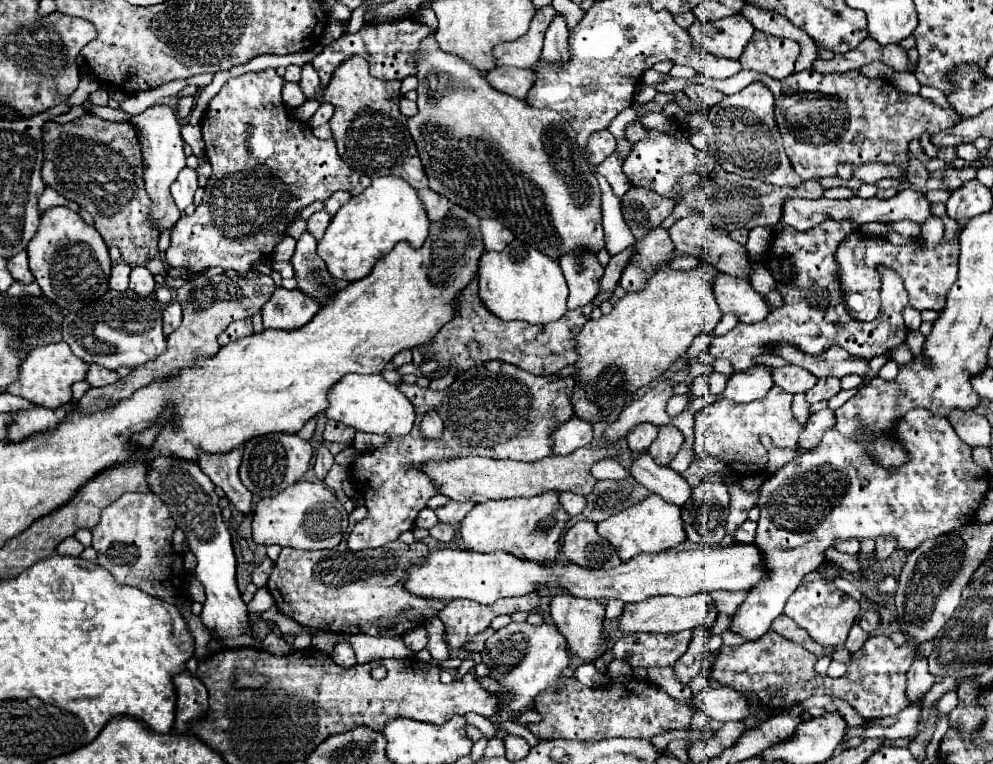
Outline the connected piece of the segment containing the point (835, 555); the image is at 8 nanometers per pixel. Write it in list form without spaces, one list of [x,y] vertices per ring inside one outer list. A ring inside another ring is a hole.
[[[830,547],[825,552],[824,562],[832,562],[832,564],[836,564],[836,566],[840,566],[849,573],[853,574],[858,580],[862,580],[864,576],[858,564],[857,557],[857,554],[851,555],[841,553],[834,547]]]

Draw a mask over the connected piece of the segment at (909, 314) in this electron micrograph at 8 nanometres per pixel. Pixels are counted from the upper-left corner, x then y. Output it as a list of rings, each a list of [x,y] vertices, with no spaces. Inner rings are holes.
[[[906,306],[904,308],[904,322],[906,322],[906,326],[910,328],[910,330],[918,330],[918,326],[920,326],[920,312],[916,310],[916,308],[912,308],[912,306]]]

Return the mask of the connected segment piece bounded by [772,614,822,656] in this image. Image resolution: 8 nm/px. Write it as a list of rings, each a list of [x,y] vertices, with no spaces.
[[[780,614],[780,616],[772,622],[772,630],[778,632],[778,634],[782,634],[786,640],[790,640],[790,642],[794,642],[794,644],[806,648],[806,650],[810,650],[812,654],[822,656],[822,646],[818,646],[818,642],[814,642],[814,640],[806,634],[806,630],[798,628],[798,626],[796,626],[790,618],[786,618],[784,614]]]

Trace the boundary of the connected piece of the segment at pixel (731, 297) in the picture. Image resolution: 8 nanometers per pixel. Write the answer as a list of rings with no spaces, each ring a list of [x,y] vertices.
[[[718,272],[712,278],[712,288],[720,310],[738,314],[740,322],[754,324],[766,318],[768,306],[764,302],[764,296],[754,292],[744,276],[730,276],[726,272]]]

